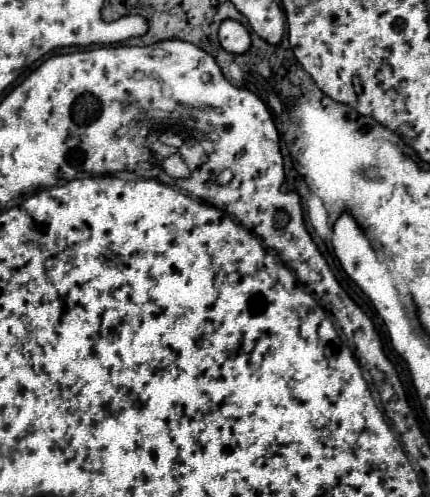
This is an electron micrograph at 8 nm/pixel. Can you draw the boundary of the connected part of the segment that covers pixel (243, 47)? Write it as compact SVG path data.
M224 20L220 26L220 44L230 54L244 54L250 48L250 34L248 30L236 20Z

